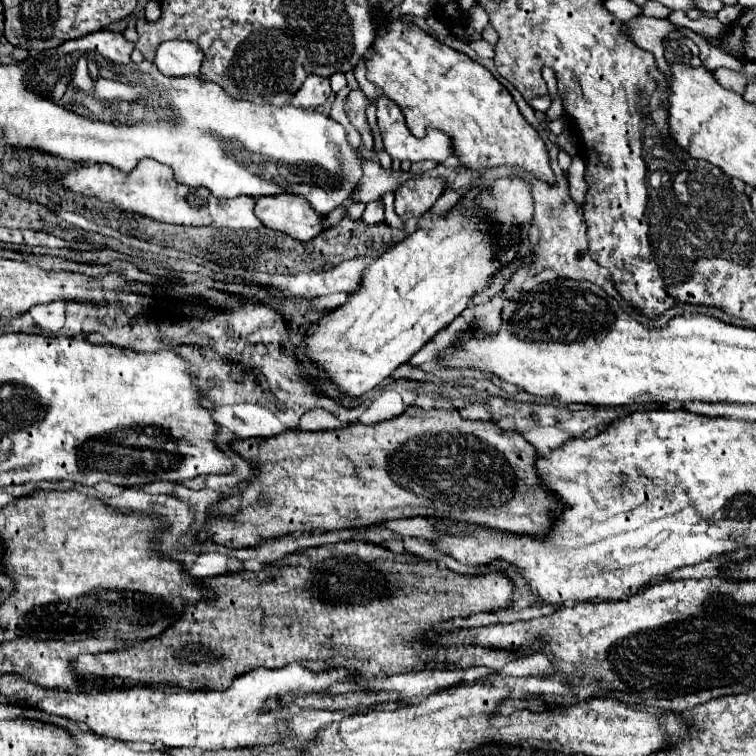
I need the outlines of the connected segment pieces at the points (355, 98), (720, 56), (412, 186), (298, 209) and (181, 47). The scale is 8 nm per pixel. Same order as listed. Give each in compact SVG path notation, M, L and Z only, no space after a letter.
M362 90L350 92L350 96L346 100L346 114L348 114L352 126L360 132L364 146L368 150L372 150L372 132L370 132L370 126L366 122L366 108L368 108L368 104L370 104L370 100L364 96Z
M682 28L680 32L682 32L684 36L688 36L688 38L692 38L692 40L696 42L696 46L700 48L702 64L704 64L706 70L714 70L714 68L724 66L724 68L730 68L730 70L740 72L740 70L744 68L744 62L742 62L742 60L738 60L736 56L724 52L722 48L716 48L716 46L708 44L700 34L696 34L696 32L692 32L692 30L686 30L686 28Z
M432 176L412 178L404 182L400 190L396 190L396 202L394 202L396 214L402 220L424 216L440 198L444 184L446 184L444 178L432 178Z
M276 194L256 198L256 216L264 226L280 230L296 240L312 240L328 228L326 216L316 214L306 198L296 194Z
M170 40L160 44L154 64L164 76L198 76L202 58L204 54L194 42Z

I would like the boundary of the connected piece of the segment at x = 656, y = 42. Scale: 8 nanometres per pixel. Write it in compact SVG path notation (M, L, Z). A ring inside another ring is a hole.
M638 16L626 22L626 30L630 32L630 38L634 40L636 46L654 54L658 70L662 74L668 74L668 60L664 56L662 41L670 32L678 30L678 27L668 20Z

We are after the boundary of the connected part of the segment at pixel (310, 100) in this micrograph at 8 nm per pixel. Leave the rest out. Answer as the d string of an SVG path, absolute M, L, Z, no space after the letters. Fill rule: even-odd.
M310 74L304 80L302 88L292 96L292 106L304 108L304 110L314 110L318 106L324 106L328 96L330 96L330 82L328 82L328 78Z

